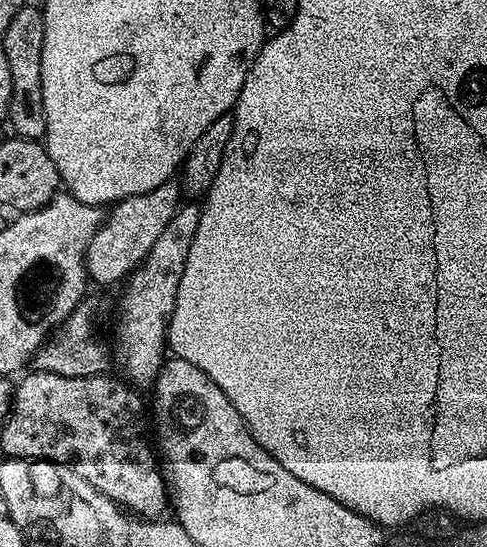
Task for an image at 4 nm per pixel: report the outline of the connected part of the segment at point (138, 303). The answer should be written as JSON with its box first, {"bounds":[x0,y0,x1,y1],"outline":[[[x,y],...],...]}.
{"bounds":[114,202,201,385],"outline":[[[196,202],[181,203],[170,226],[162,230],[150,254],[140,263],[139,268],[127,277],[123,285],[125,288],[120,296],[120,321],[116,324],[114,364],[124,371],[123,379],[129,385],[151,385],[165,362],[168,321],[172,318],[178,282],[182,282],[182,270],[186,266],[190,246],[194,243],[194,234],[198,234],[200,209],[201,205]]]}

